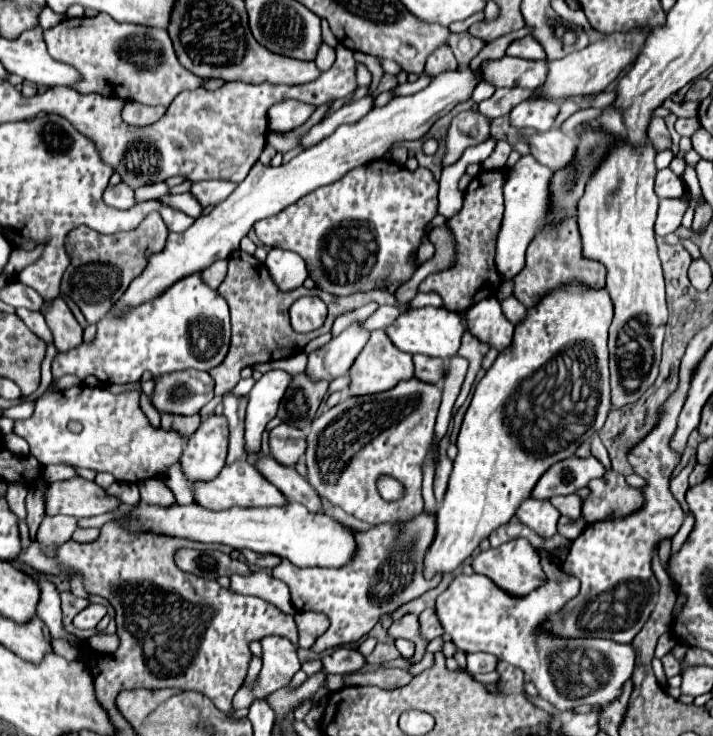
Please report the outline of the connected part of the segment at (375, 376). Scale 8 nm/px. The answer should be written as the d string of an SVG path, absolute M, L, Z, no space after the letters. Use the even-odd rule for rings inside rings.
M372 331L366 347L356 357L348 375L350 375L348 395L352 395L352 397L376 395L376 393L396 387L404 379L410 379L414 375L414 363L412 363L412 355L398 351L384 331Z

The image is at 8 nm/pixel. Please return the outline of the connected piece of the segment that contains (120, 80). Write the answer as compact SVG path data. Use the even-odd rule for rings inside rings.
M106 13L96 17L66 17L56 27L44 31L48 53L66 65L72 65L80 73L80 81L72 85L78 93L98 93L104 97L118 97L124 101L138 101L142 105L168 107L172 99L186 91L198 89L202 81L184 69L176 59L172 41L166 29L150 29L144 25L118 23ZM136 61L160 61L150 67L138 67Z

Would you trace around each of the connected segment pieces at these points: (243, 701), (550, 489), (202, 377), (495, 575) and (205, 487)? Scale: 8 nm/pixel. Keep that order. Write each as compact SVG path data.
M270 635L260 641L262 645L262 669L254 685L242 685L233 698L234 710L250 707L256 699L266 699L270 693L288 685L292 675L300 669L296 645L284 637Z
M570 457L552 465L536 483L532 497L550 499L554 495L570 495L580 487L586 487L590 479L602 477L606 473L604 465L596 457Z
M186 369L182 373L170 373L166 377L158 377L158 379L154 379L154 383L156 383L156 387L150 395L150 401L160 413L194 415L214 397L214 379L206 371Z
M522 537L514 539L514 541L508 541L508 543L500 545L498 549L488 549L488 551L478 553L472 559L472 567L474 567L476 573L486 575L500 589L504 589L508 595L514 595L514 597L526 597L526 593L532 593L534 589L542 587L548 581L546 575L544 575L542 563L540 563L540 555L530 545L530 541L526 541Z
M238 459L232 465L224 465L212 481L198 481L192 483L194 503L204 505L208 509L228 509L232 505L238 507L268 507L268 505L286 505L286 497L274 489L270 481L266 481L246 459Z

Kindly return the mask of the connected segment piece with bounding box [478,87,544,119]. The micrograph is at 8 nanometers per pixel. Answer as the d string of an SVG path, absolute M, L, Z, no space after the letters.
M500 87L496 89L496 93L478 103L478 111L490 119L496 119L496 117L502 117L502 115L508 115L510 109L514 109L514 105L530 99L530 97L544 97L542 93L538 91L532 91L532 89L506 89L506 87Z

